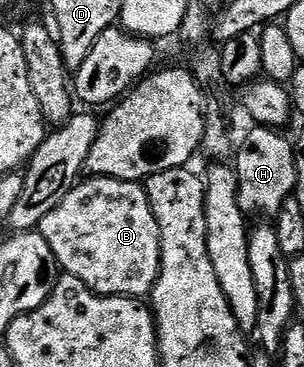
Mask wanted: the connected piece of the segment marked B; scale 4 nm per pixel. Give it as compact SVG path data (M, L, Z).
M91 176L86 180L80 181L71 187L71 190L61 200L61 204L57 204L57 208L53 208L53 212L49 212L49 216L45 216L45 220L41 220L41 224L37 227L37 232L47 241L49 248L53 248L53 256L59 262L60 267L66 273L77 276L77 280L81 280L85 286L94 290L95 293L112 298L146 299L159 278L159 261L161 260L159 225L153 216L153 208L149 204L149 196L147 195L146 189L140 183L122 182L116 178L96 178Z

